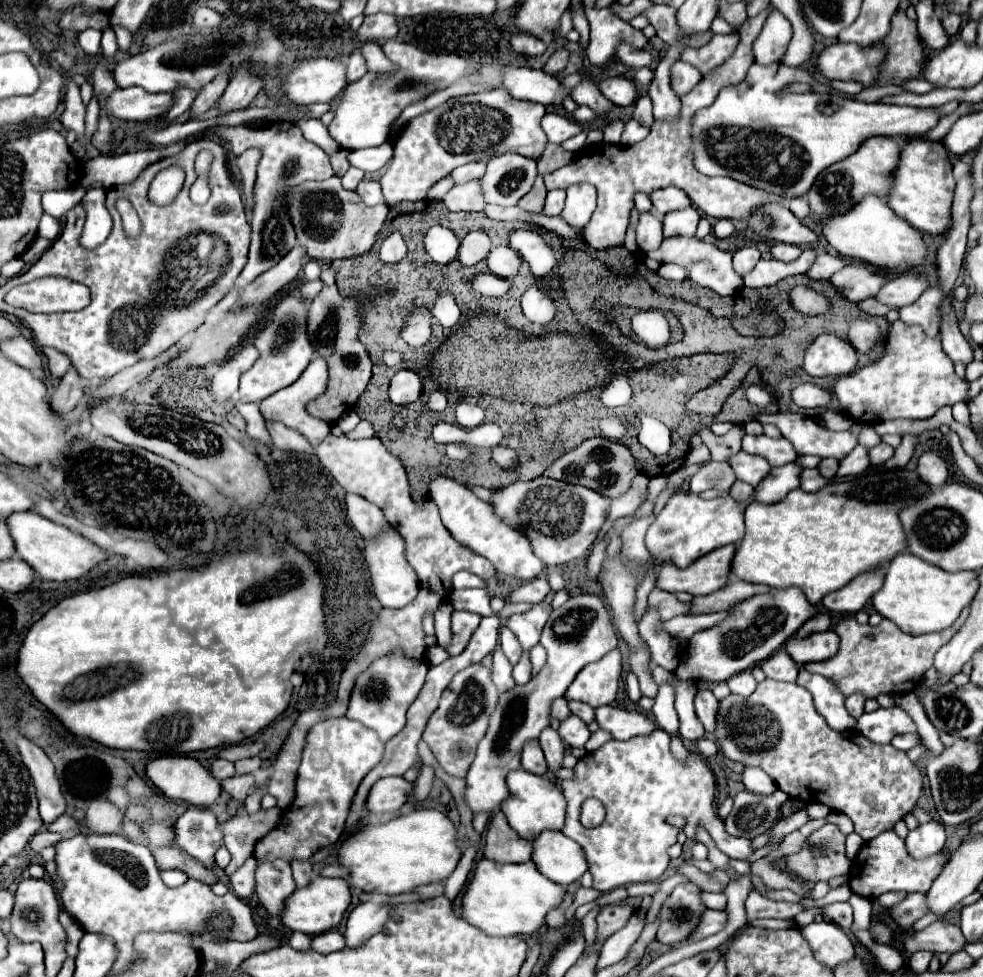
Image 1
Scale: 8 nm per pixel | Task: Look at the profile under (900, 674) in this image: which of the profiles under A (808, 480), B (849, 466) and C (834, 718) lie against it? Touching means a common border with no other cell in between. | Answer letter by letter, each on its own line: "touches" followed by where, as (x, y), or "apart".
A: apart
B: apart
C: touches (825, 677)

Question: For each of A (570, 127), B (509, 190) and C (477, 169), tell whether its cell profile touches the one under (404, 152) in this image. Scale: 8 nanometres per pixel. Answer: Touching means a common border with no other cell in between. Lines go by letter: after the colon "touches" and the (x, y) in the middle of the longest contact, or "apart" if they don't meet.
A: touches (541, 127)
B: touches (512, 152)
C: touches (465, 164)

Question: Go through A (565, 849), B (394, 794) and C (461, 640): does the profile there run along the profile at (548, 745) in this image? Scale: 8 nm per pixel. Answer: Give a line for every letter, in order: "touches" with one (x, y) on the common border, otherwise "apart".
A: apart
B: apart
C: apart

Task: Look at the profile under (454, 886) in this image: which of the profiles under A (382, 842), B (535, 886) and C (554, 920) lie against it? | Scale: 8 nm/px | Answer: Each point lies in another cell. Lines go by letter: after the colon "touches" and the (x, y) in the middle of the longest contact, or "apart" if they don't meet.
A: touches (456, 865)
B: touches (470, 874)
C: apart

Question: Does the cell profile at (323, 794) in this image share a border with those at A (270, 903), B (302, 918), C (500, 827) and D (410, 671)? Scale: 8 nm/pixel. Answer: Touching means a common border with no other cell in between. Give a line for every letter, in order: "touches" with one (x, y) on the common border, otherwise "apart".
A: touches (275, 859)
B: apart
C: apart
D: touches (366, 727)

